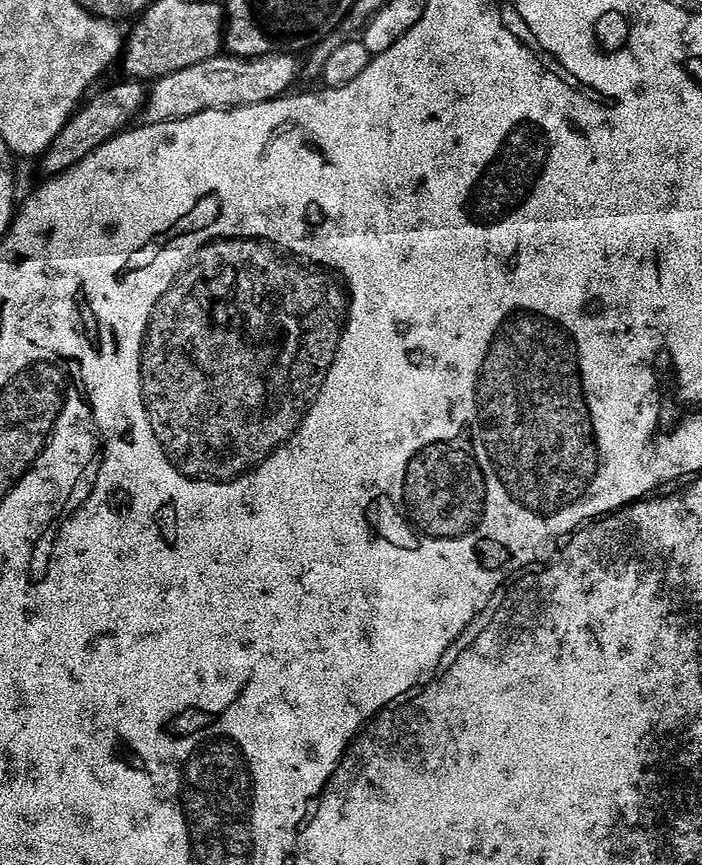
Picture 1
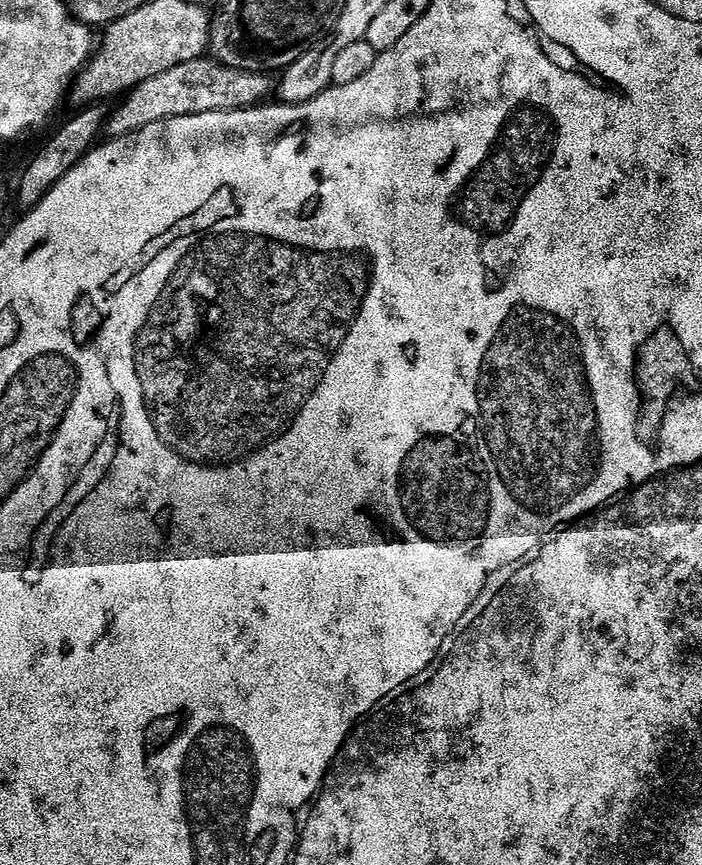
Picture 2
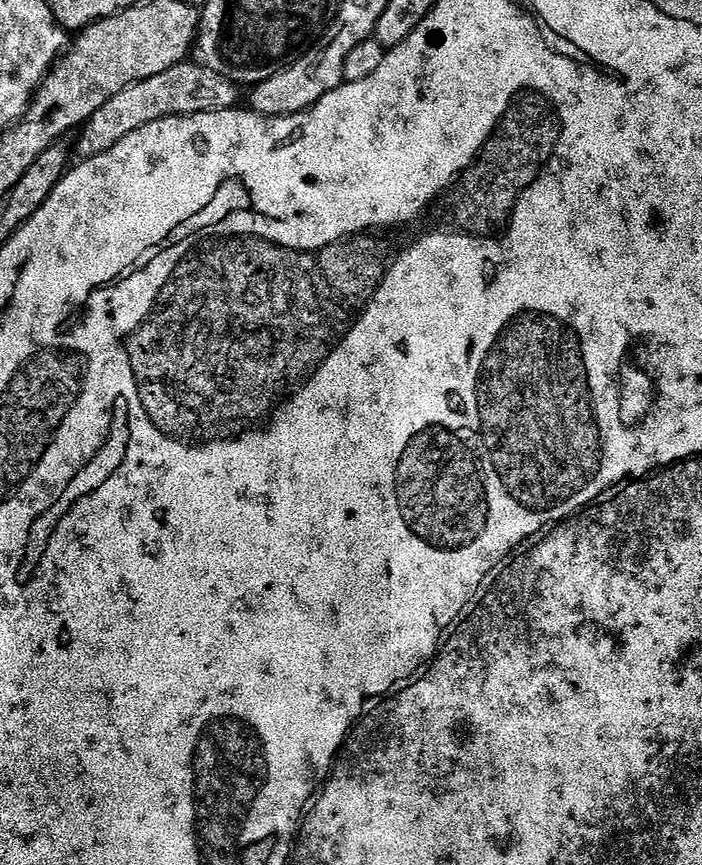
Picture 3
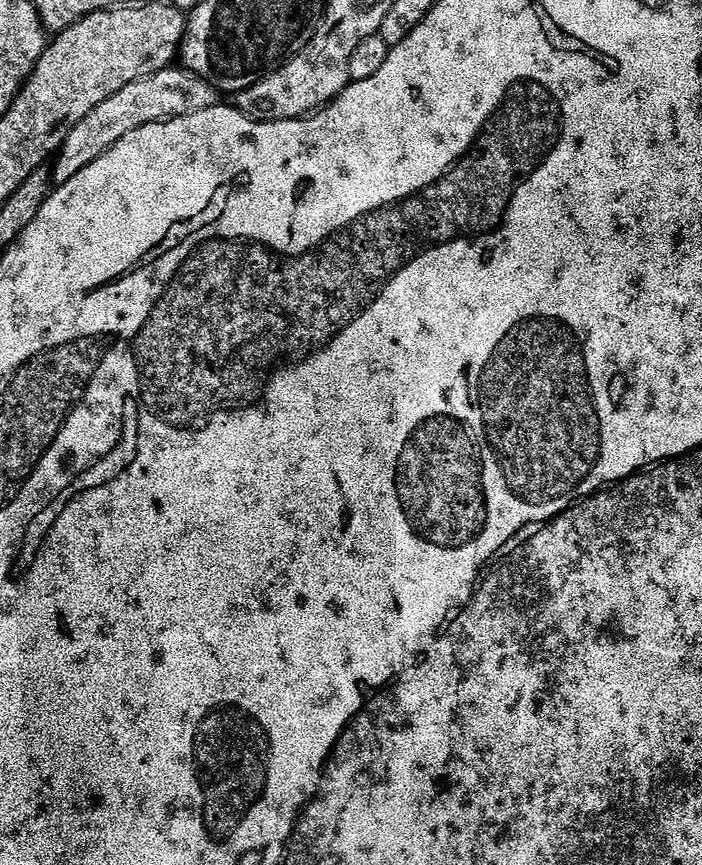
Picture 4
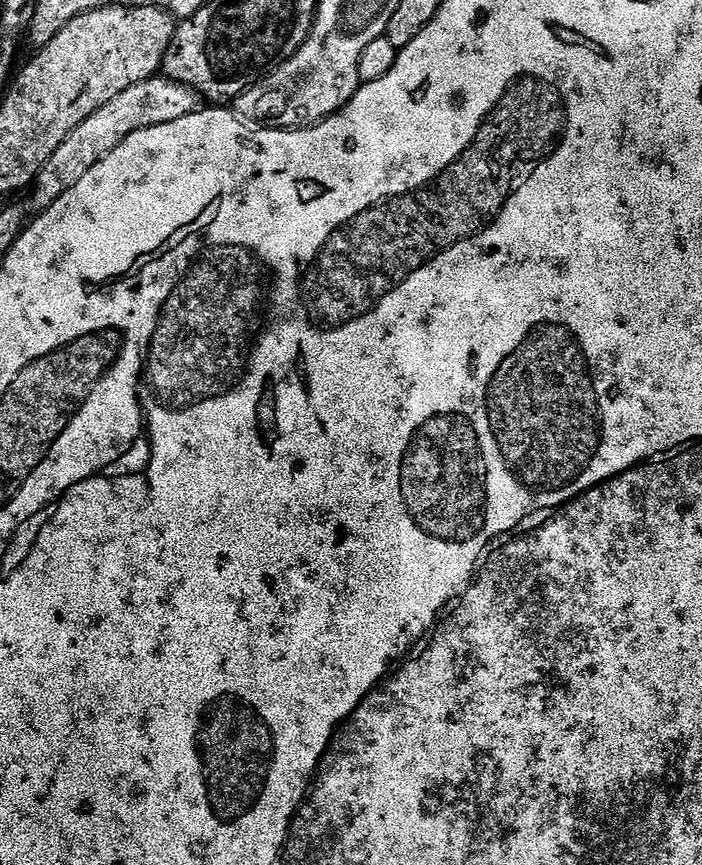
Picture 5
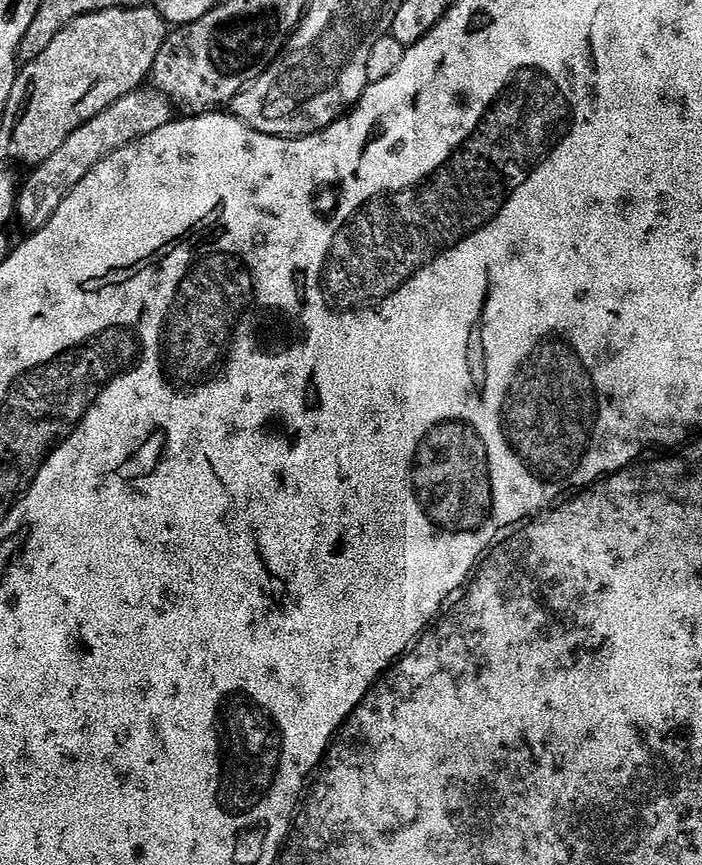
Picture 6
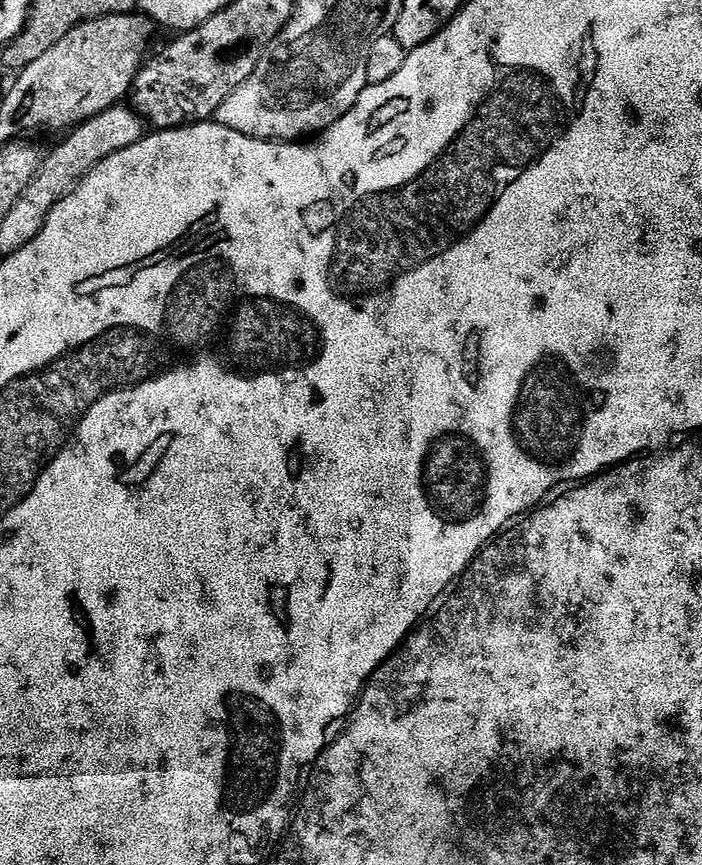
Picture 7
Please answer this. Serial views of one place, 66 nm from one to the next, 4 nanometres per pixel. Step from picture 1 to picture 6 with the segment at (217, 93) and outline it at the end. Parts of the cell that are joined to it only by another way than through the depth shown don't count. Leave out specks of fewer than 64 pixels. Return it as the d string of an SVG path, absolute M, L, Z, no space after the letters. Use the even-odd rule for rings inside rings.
M137 90L118 98L114 106L106 106L102 114L78 126L78 130L74 130L74 134L70 134L70 138L62 142L61 148L54 150L54 154L50 154L46 162L35 165L29 171L32 173L29 174L28 181L25 184L23 181L19 185L16 216L18 224L20 220L21 226L25 228L23 231L31 234L46 226L54 210L62 206L68 192L74 190L74 186L78 186L78 182L82 182L82 178L86 178L86 174L90 174L90 170L94 170L98 162L102 162L120 148L125 148L127 144L142 139L146 134L154 134L154 130L162 130L162 126L169 124L173 118L172 103L162 93L155 90Z

